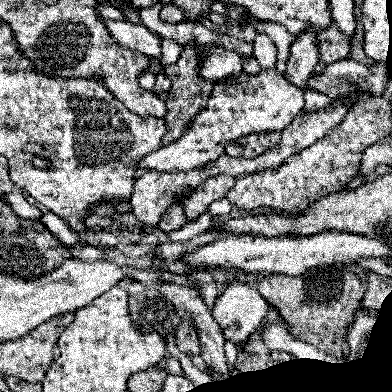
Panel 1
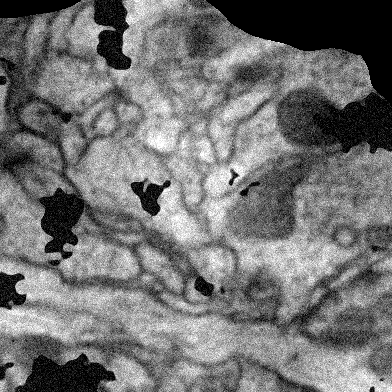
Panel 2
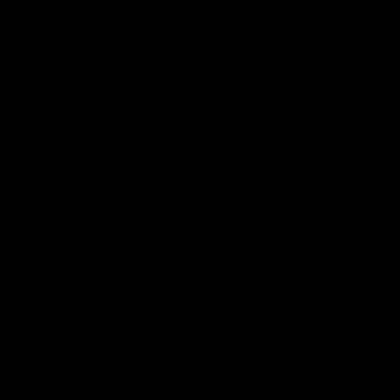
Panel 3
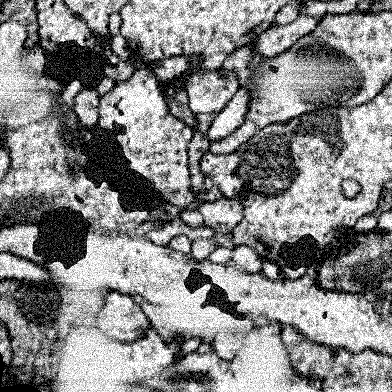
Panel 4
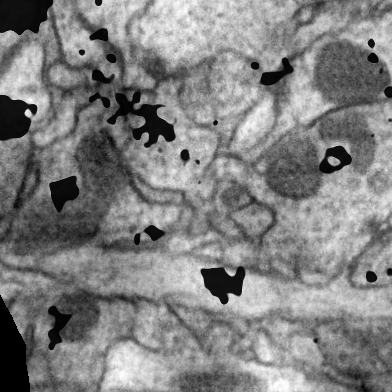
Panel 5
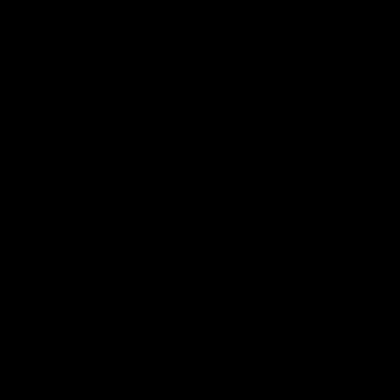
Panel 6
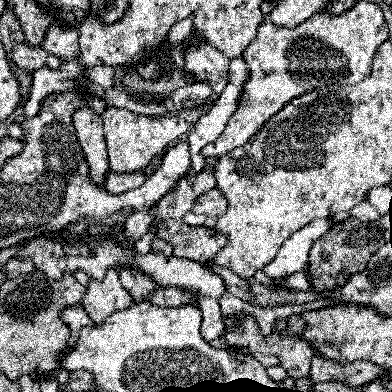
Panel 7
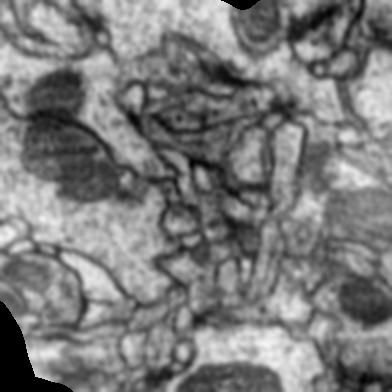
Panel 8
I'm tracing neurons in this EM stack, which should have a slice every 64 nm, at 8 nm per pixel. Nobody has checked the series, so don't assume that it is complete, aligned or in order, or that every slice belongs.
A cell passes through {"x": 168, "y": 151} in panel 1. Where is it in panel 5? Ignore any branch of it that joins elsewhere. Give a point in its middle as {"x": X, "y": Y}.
{"x": 170, "y": 153}

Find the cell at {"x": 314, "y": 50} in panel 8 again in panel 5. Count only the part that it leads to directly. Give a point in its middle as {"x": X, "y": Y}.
{"x": 111, "y": 69}

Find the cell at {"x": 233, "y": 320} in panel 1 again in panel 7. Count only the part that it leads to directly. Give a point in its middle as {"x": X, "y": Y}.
{"x": 103, "y": 297}

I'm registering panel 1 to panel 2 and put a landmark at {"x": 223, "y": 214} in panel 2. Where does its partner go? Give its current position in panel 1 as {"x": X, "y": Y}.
{"x": 145, "y": 142}

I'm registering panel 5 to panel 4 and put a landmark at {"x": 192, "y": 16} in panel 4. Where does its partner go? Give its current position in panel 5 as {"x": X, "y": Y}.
{"x": 210, "y": 22}

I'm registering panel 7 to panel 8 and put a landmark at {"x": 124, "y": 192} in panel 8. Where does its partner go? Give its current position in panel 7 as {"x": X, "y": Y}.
{"x": 258, "y": 165}

